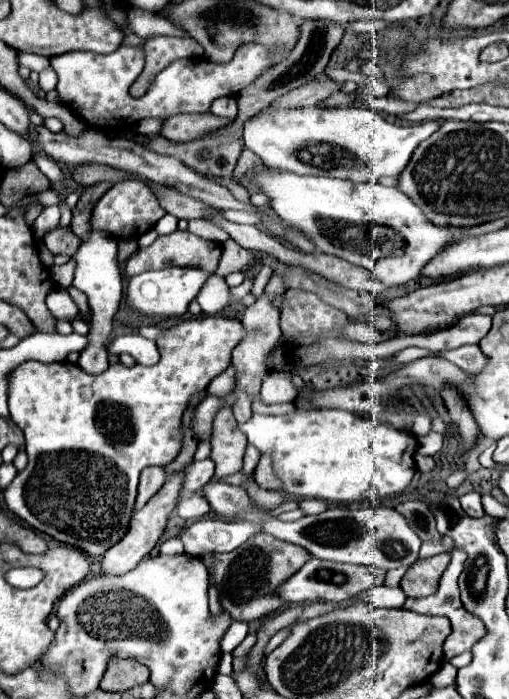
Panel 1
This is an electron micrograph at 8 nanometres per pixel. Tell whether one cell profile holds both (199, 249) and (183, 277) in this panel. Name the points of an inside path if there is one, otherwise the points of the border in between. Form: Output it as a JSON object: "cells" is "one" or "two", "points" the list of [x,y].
{"cells":"two","points":[[129,278],[139,275],[143,272],[162,270],[163,268],[170,267],[194,266],[207,269],[209,272],[212,273]]}

